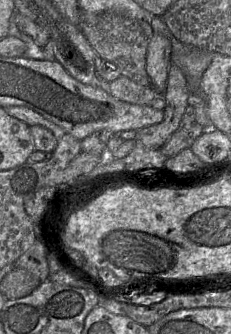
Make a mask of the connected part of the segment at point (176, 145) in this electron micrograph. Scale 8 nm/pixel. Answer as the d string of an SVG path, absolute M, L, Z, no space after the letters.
M189 104L179 127L160 150L167 158L172 157L184 149L190 148L204 131L196 121L194 107Z

